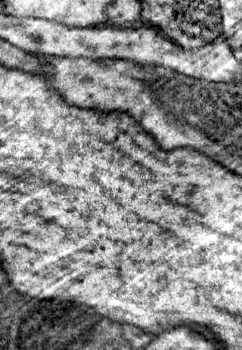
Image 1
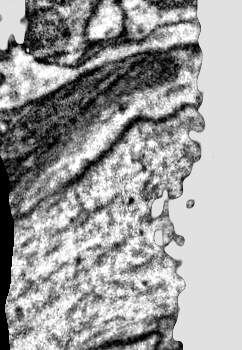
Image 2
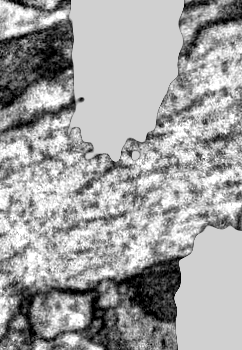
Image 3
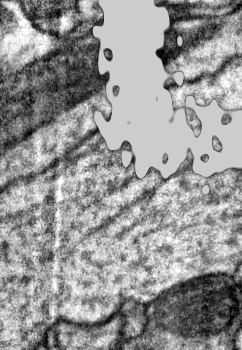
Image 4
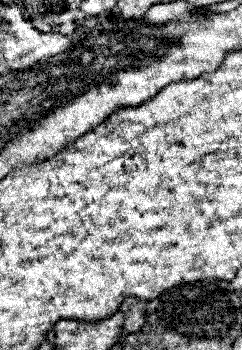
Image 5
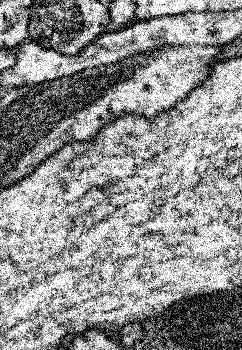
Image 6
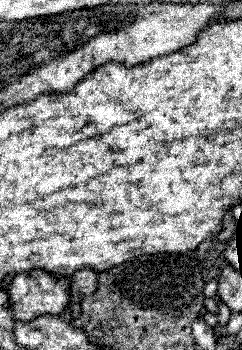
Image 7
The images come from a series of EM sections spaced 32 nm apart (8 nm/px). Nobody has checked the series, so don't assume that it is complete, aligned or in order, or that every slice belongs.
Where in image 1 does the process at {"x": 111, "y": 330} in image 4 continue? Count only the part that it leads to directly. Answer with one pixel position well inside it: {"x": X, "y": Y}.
{"x": 179, "y": 349}

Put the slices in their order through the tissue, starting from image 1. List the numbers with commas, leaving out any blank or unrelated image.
1, 6, 7, 3, 2, 5, 4

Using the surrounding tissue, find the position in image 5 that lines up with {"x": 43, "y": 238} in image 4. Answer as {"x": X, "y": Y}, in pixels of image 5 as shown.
{"x": 43, "y": 237}

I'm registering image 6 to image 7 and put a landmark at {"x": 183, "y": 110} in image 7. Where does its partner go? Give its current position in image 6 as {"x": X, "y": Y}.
{"x": 212, "y": 143}

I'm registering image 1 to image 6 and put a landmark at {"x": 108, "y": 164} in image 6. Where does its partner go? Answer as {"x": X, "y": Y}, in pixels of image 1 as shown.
{"x": 141, "y": 172}

